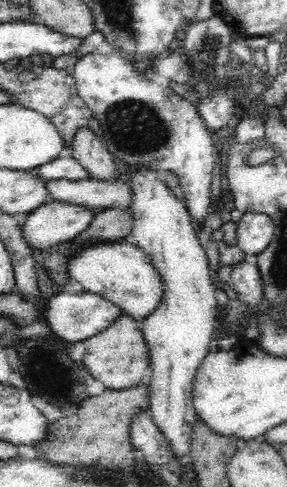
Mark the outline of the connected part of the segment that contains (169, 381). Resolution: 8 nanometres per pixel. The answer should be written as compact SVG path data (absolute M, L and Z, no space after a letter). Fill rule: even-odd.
M135 169L130 174L130 186L132 186L133 201L131 210L134 216L134 227L131 234L134 235L136 239L136 245L148 256L148 259L154 264L157 272L160 274L162 289L160 301L155 305L153 310L150 310L142 319L143 322L143 336L146 340L146 345L148 350L150 350L150 399L151 399L151 411L150 415L153 417L153 421L156 426L159 427L160 432L166 435L166 438L171 442L173 446L174 454L178 454L180 457L188 458L188 453L192 447L192 425L199 420L196 415L195 409L193 408L192 398L193 398L193 383L196 370L200 367L202 360L205 355L208 355L210 351L210 345L213 341L214 325L216 325L216 311L218 305L216 304L216 298L214 297L214 287L212 286L212 279L210 279L210 261L208 261L208 256L206 255L206 250L204 246L200 243L198 239L197 229L195 227L194 221L191 219L190 212L186 208L186 203L176 200L172 195L172 192L166 187L163 181L160 181L156 176L157 171L152 171L151 169ZM142 171L148 172L148 175L144 177L139 173Z

